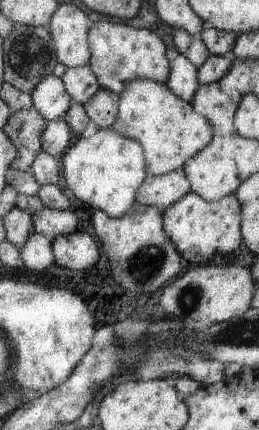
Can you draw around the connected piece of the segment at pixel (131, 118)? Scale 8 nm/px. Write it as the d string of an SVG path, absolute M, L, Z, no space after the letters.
M135 79L127 84L119 94L118 118L111 128L125 138L142 143L147 176L162 175L182 168L213 138L213 127L208 119L197 114L192 104L179 98L166 83L151 79Z

